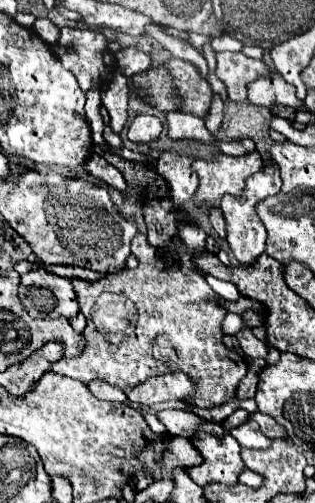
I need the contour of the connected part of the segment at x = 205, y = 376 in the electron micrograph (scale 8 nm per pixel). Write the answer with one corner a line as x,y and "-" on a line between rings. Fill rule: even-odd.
141,233
133,239
131,253
139,261
135,269
123,269
117,275
103,277
95,283
81,279
72,280
77,297
81,299
81,313
87,319
87,329
83,331
87,337
87,347
81,357
61,359
53,363
53,373
77,379
85,385
99,379
121,391
129,391
151,377
183,371
193,383
191,395
183,401
185,405
211,409
237,399
237,387
247,373
247,363
237,351
227,349
221,341
221,323
227,315
227,311
219,305
221,297
209,287
205,275
193,271
185,263
171,263
159,257
157,249
151,247
147,243
147,237
-
103,291
127,295
139,309
137,331
113,349
91,321
95,301
93,297
-
167,363
179,363
179,367
171,367

